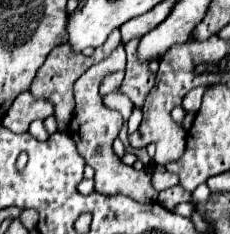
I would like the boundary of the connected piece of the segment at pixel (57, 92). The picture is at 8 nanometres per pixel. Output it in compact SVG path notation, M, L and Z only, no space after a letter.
M115 29L111 32L104 44L94 50L92 56L74 54L74 52L70 50L70 46L66 46L66 44L62 44L60 48L54 48L54 50L48 54L46 62L42 64L42 68L38 70L38 74L36 74L36 78L34 78L34 84L32 84L32 90L30 90L30 92L32 92L36 98L48 98L48 100L52 100L52 104L54 104L54 108L56 108L58 130L62 130L62 132L68 130L68 122L70 122L72 110L74 110L74 92L72 92L74 82L76 82L92 64L96 64L96 62L100 62L106 58L106 56L110 55L120 42L120 31L119 29Z

